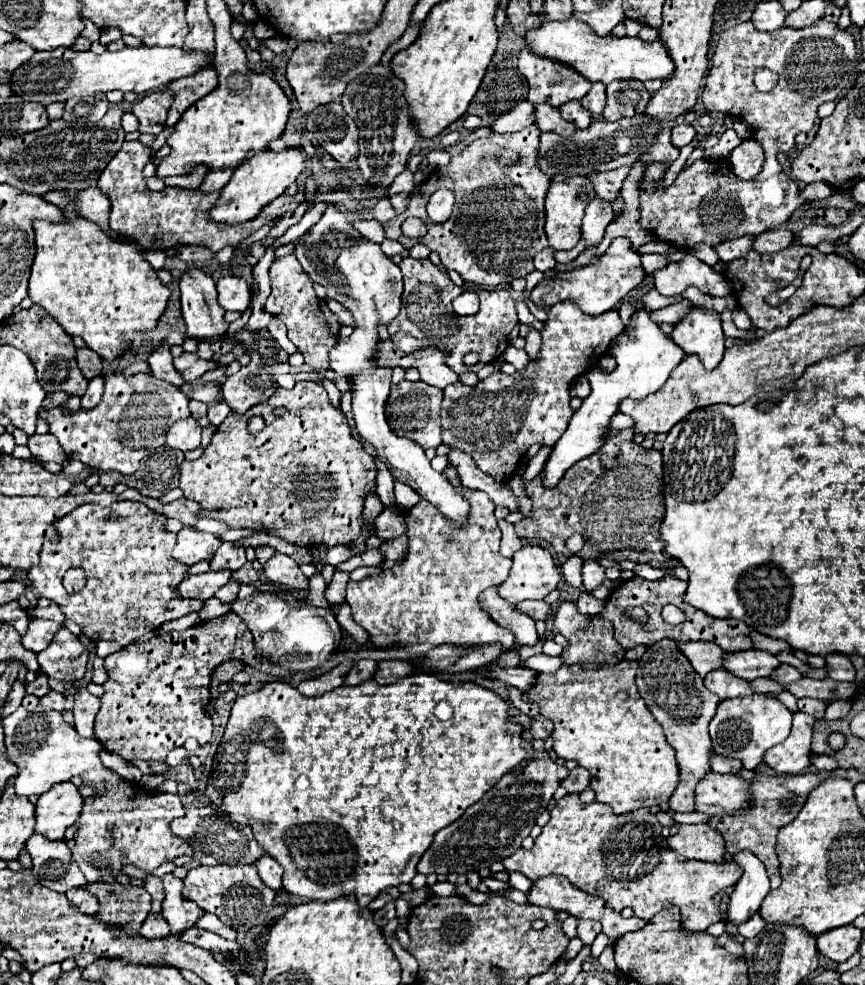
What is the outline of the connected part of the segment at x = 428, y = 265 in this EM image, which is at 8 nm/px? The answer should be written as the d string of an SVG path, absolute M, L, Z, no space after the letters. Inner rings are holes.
M405 257L399 263L403 271L405 291L403 291L403 307L401 313L389 323L389 335L391 341L403 351L413 353L423 347L441 347L449 351L447 363L457 373L463 373L469 369L469 365L463 363L463 357L467 353L477 353L479 363L475 363L471 369L477 373L485 363L497 359L505 351L505 339L511 333L511 329L519 323L517 311L513 305L513 297L507 289L481 289L481 311L475 315L457 315L453 311L453 299L459 297L465 289L457 287L447 273L443 273L439 267L435 267L429 259L413 259Z

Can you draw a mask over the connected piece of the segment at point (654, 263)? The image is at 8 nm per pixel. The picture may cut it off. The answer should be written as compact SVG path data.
M641 255L641 263L643 263L643 269L647 275L663 269L669 261L663 257L663 255Z

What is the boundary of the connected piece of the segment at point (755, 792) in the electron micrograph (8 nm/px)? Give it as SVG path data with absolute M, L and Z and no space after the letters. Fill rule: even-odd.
M755 769L757 779L749 781L749 795L751 801L755 801L755 807L747 811L735 811L733 815L723 815L717 831L723 835L727 851L733 855L739 849L753 851L767 867L767 875L771 879L771 889L777 889L781 885L779 875L779 859L775 853L775 839L783 825L789 825L797 813L801 811L803 803L807 801L807 795L813 787L819 785L821 777L817 773L803 773L803 775L767 775L759 769Z

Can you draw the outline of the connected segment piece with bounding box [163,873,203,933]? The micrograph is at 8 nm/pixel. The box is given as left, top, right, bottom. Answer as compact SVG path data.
M163 875L163 885L165 885L165 901L163 901L163 917L171 927L171 933L183 933L185 929L193 927L195 921L203 915L203 911L183 899L181 889L183 889L183 881L169 875Z

